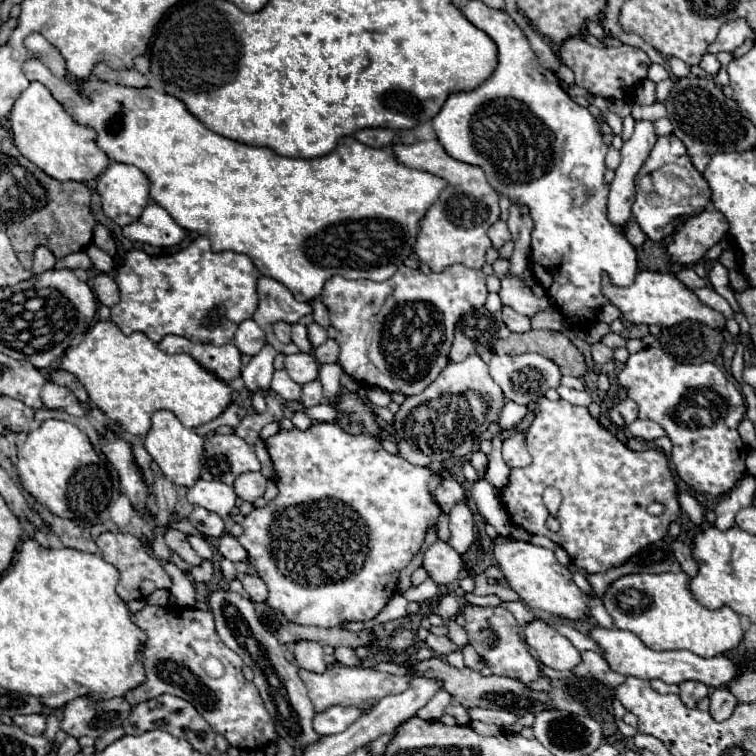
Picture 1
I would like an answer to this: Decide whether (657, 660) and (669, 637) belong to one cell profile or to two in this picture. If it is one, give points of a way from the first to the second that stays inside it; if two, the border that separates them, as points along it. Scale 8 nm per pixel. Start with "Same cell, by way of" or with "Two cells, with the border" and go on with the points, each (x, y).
Two cells, with the border (616, 628), (633, 633), (651, 649), (687, 650), (704, 658), (729, 654)

